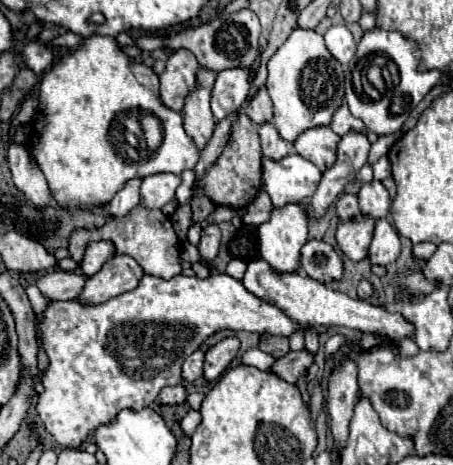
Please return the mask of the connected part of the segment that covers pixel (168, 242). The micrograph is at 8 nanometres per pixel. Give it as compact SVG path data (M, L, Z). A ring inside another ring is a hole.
M135 207L125 219L117 219L113 223L107 223L107 233L99 235L85 235L85 237L71 237L69 241L69 253L71 257L81 263L85 255L85 247L91 241L107 239L115 245L115 255L129 255L133 257L147 275L155 275L161 279L171 279L175 275L181 275L181 263L179 263L179 249L181 241L173 229L173 223L169 217L165 217L161 211L149 211L145 207Z

